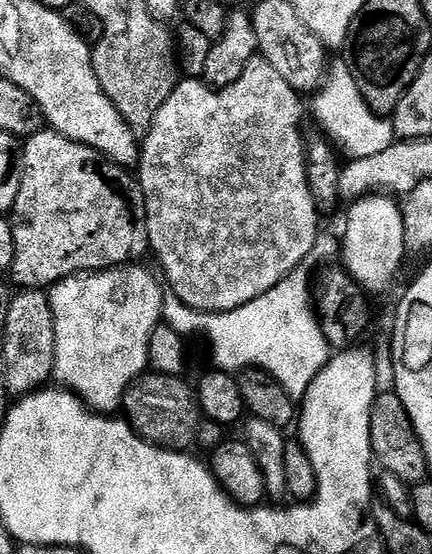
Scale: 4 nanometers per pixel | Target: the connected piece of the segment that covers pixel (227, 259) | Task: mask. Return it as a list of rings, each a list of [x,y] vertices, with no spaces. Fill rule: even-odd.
[[[257,54],[242,70],[242,78],[230,86],[222,89],[209,88],[207,84],[196,78],[184,78],[177,83],[176,88],[166,98],[166,102],[158,110],[150,130],[143,137],[140,150],[140,163],[138,165],[138,183],[144,194],[146,206],[146,218],[148,219],[148,246],[151,255],[160,259],[160,268],[164,271],[163,279],[168,279],[167,287],[186,306],[190,306],[199,312],[229,312],[238,306],[244,306],[246,302],[252,302],[266,290],[270,290],[288,277],[295,268],[301,267],[312,254],[312,248],[316,245],[317,236],[321,235],[320,216],[314,198],[310,194],[310,186],[306,178],[306,158],[304,157],[305,133],[300,133],[300,123],[306,116],[306,104],[302,101],[301,93],[296,92],[266,62],[263,56]]]

